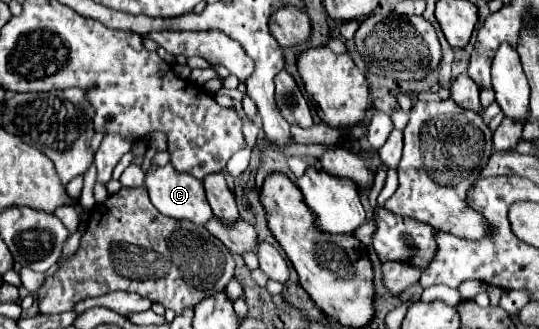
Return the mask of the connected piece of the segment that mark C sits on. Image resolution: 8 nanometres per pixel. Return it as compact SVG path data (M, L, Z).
M152 165L150 171L146 173L144 187L152 195L150 201L156 205L156 209L162 215L168 215L174 219L188 219L196 225L206 225L208 219L212 219L212 209L208 207L208 199L204 195L202 181L198 181L196 177L186 175L186 173L178 173L172 165L166 165L166 167L154 167Z

